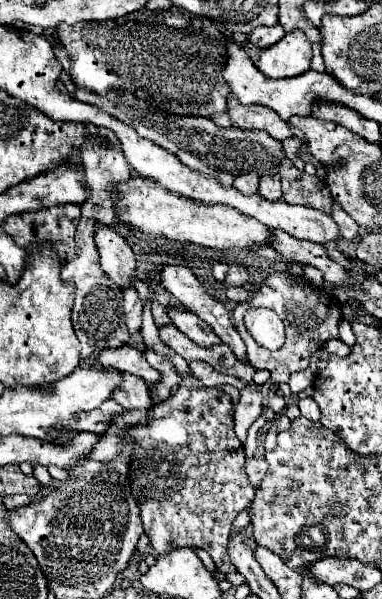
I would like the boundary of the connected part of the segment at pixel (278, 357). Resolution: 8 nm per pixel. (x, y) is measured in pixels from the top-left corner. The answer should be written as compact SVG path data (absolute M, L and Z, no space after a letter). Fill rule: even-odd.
M273 274L273 276L269 276L261 284L261 288L255 292L255 296L251 300L247 300L245 304L235 308L233 320L235 320L237 332L241 334L245 346L247 346L247 360L249 360L249 364L253 364L257 370L269 370L273 382L275 384L283 384L283 382L289 382L289 374L291 372L305 370L309 366L311 354L317 352L319 348L323 348L323 344L327 340L339 338L337 326L339 326L339 320L341 320L341 302L335 296L325 294L319 288L303 286L303 284L293 282L287 274ZM249 308L269 308L285 322L287 338L285 338L283 348L279 348L277 352L271 352L271 350L259 346L251 338L251 334L245 328L245 322L243 322L243 314Z

